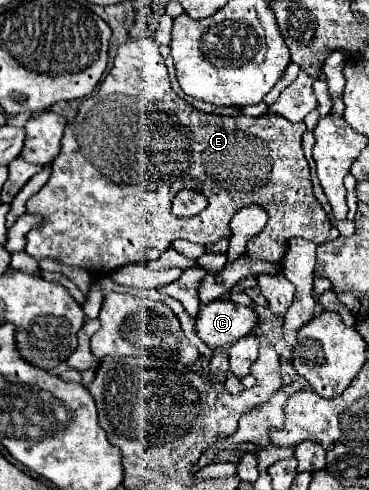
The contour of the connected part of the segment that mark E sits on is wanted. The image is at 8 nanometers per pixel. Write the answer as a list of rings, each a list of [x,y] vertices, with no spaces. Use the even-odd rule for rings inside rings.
[[[149,37],[131,39],[117,49],[113,67],[101,81],[99,89],[83,99],[77,117],[67,123],[61,139],[61,153],[51,165],[53,171],[49,183],[29,199],[27,211],[39,213],[45,223],[27,235],[25,251],[37,261],[49,257],[63,265],[87,269],[89,273],[93,267],[109,267],[109,263],[113,263],[113,251],[109,251],[109,259],[105,259],[105,263],[93,263],[93,259],[89,259],[89,251],[101,251],[101,247],[93,247],[93,223],[97,223],[97,219],[93,219],[93,207],[101,207],[97,199],[101,199],[109,187],[117,187],[117,269],[129,263],[157,259],[157,255],[169,249],[175,239],[209,245],[231,237],[229,221],[247,205],[259,205],[268,215],[263,231],[246,246],[243,255],[247,259],[279,263],[285,257],[287,241],[291,237],[303,237],[317,245],[333,241],[339,237],[339,231],[313,197],[309,165],[301,149],[303,133],[305,123],[291,123],[281,115],[265,113],[261,117],[227,117],[195,109],[173,93],[167,67],[159,53],[159,43]],[[185,187],[199,189],[207,197],[209,205],[199,215],[179,219],[171,213],[171,201],[173,195]],[[85,219],[89,219],[89,239],[85,239]]]

